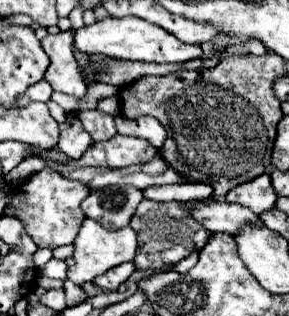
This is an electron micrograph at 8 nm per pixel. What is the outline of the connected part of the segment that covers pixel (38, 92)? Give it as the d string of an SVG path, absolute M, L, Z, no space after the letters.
M39 81L39 83L35 83L33 87L29 87L29 89L17 99L17 107L25 107L25 105L31 103L31 101L49 101L51 93L53 93L51 85L49 85L47 81Z

